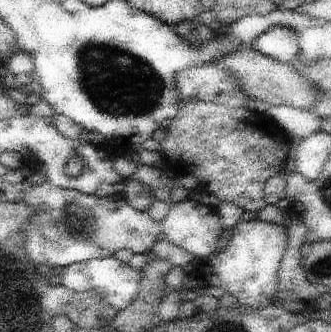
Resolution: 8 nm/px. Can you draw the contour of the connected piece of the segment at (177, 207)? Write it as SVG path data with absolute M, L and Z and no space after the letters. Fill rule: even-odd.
M186 198L182 201L172 201L169 214L161 223L162 236L168 241L184 247L197 260L212 255L217 248L221 233L225 230L218 208L208 207L203 203Z

